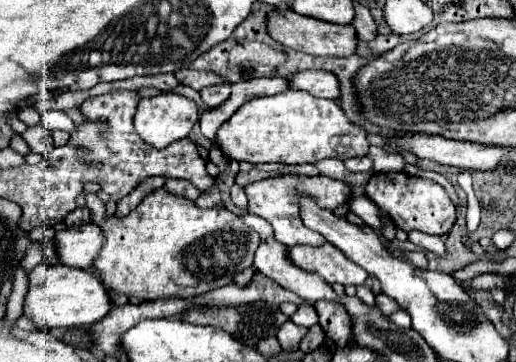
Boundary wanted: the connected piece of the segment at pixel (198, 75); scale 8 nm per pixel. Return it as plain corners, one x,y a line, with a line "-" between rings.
180,70
180,72
176,72
176,78
178,78
182,84
192,86
194,90
200,90
202,86
226,82
224,78
220,78
220,76
214,74
214,72
198,72
198,70

